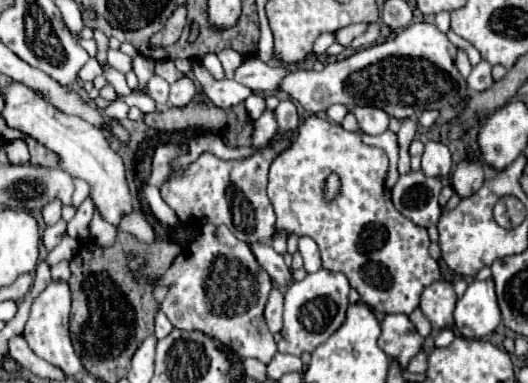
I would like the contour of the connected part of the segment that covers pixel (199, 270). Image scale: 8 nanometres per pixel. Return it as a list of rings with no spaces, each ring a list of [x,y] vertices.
[[[205,223],[201,235],[189,249],[177,255],[169,271],[155,285],[169,285],[163,313],[177,329],[199,329],[223,345],[233,347],[243,359],[255,357],[269,363],[277,353],[273,333],[269,333],[263,317],[265,301],[273,289],[271,277],[257,265],[251,247],[239,241],[225,225]]]

